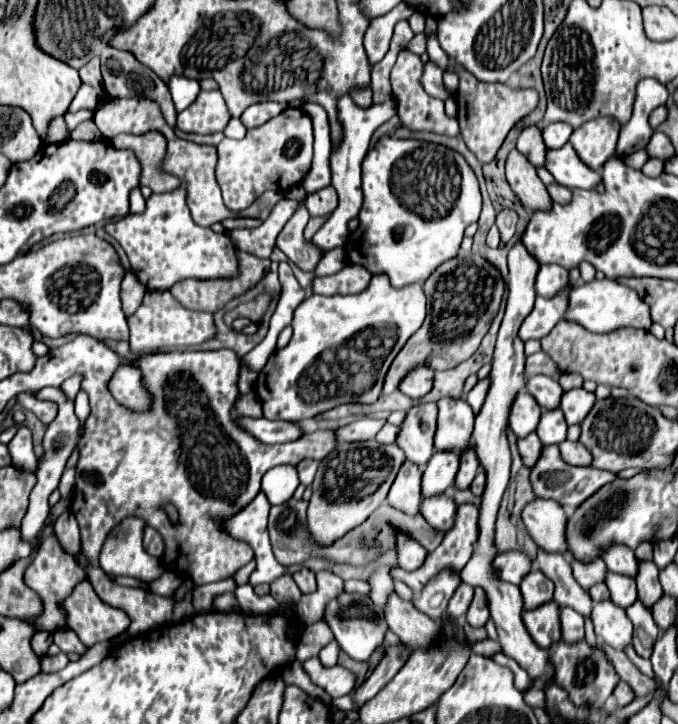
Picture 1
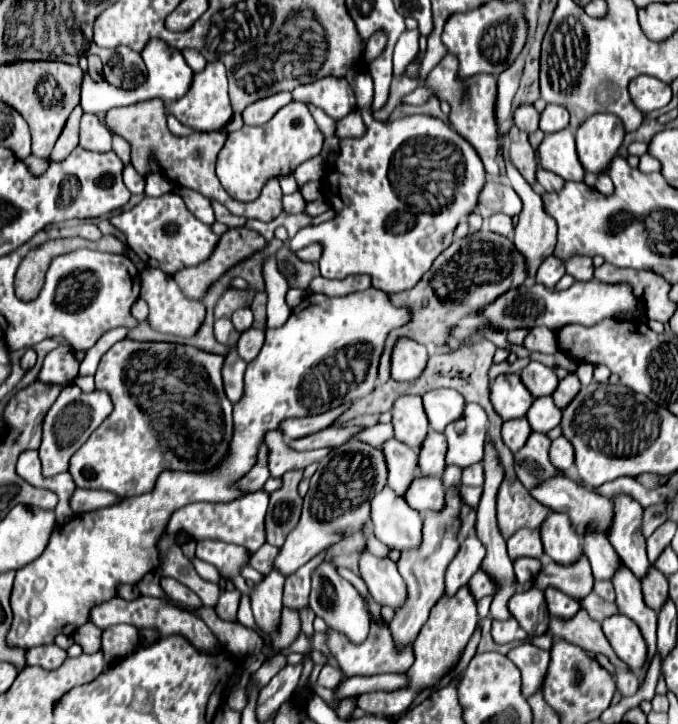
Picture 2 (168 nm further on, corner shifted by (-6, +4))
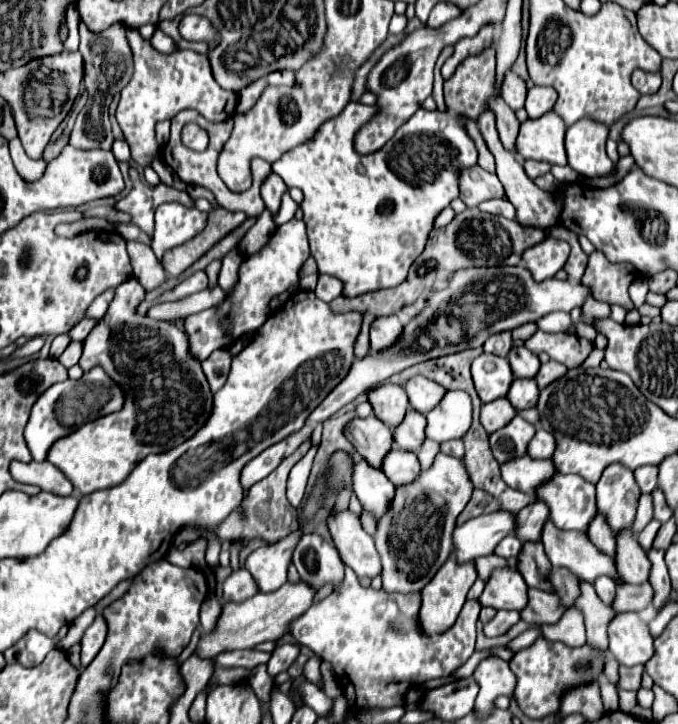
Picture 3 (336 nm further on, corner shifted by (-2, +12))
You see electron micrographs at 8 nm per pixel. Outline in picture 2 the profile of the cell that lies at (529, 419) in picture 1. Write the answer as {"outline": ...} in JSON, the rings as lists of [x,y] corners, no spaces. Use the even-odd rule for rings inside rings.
{"outline":[[[500,374],[490,384],[490,402],[502,420],[522,418],[532,404],[532,394],[526,392],[518,374]]]}

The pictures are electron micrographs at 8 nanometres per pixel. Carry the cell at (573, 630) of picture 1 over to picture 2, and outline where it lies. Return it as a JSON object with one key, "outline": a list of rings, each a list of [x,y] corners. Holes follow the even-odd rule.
{"outline":[[[546,588],[544,596],[546,596],[548,612],[552,612],[552,616],[560,616],[568,620],[568,616],[574,616],[580,610],[580,604],[576,600],[572,600],[570,596],[566,596],[556,588]]]}

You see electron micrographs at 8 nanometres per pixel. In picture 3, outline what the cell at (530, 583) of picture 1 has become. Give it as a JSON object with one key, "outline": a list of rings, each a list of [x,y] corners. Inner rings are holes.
{"outline":[[[506,536],[498,546],[496,546],[496,554],[502,558],[516,558],[518,552],[522,548],[522,542],[516,540],[516,536]]]}

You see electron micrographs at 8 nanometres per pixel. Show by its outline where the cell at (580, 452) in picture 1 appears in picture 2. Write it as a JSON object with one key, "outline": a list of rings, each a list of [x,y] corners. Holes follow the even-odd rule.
{"outline":[[[562,436],[552,440],[550,444],[550,450],[548,450],[548,456],[550,456],[550,462],[556,470],[560,472],[568,472],[568,476],[576,476],[576,468],[572,466],[572,460],[574,460],[574,452],[572,452],[572,444],[568,444],[568,440],[564,440]]]}

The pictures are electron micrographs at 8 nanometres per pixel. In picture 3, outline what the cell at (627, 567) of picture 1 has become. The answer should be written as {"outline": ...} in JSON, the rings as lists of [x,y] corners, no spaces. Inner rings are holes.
{"outline":[[[530,456],[510,460],[502,464],[502,478],[510,488],[516,488],[520,492],[532,492],[536,496],[536,490],[540,484],[546,484],[556,474],[556,466],[552,460],[534,460]]]}

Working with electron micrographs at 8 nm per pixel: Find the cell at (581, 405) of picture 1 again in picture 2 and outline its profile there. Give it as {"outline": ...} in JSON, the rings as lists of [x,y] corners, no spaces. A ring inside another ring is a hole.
{"outline":[[[568,374],[564,380],[558,382],[556,390],[552,392],[552,400],[558,408],[564,408],[564,404],[568,404],[568,400],[572,400],[572,396],[576,396],[576,390],[580,390],[580,380],[576,374]]]}

